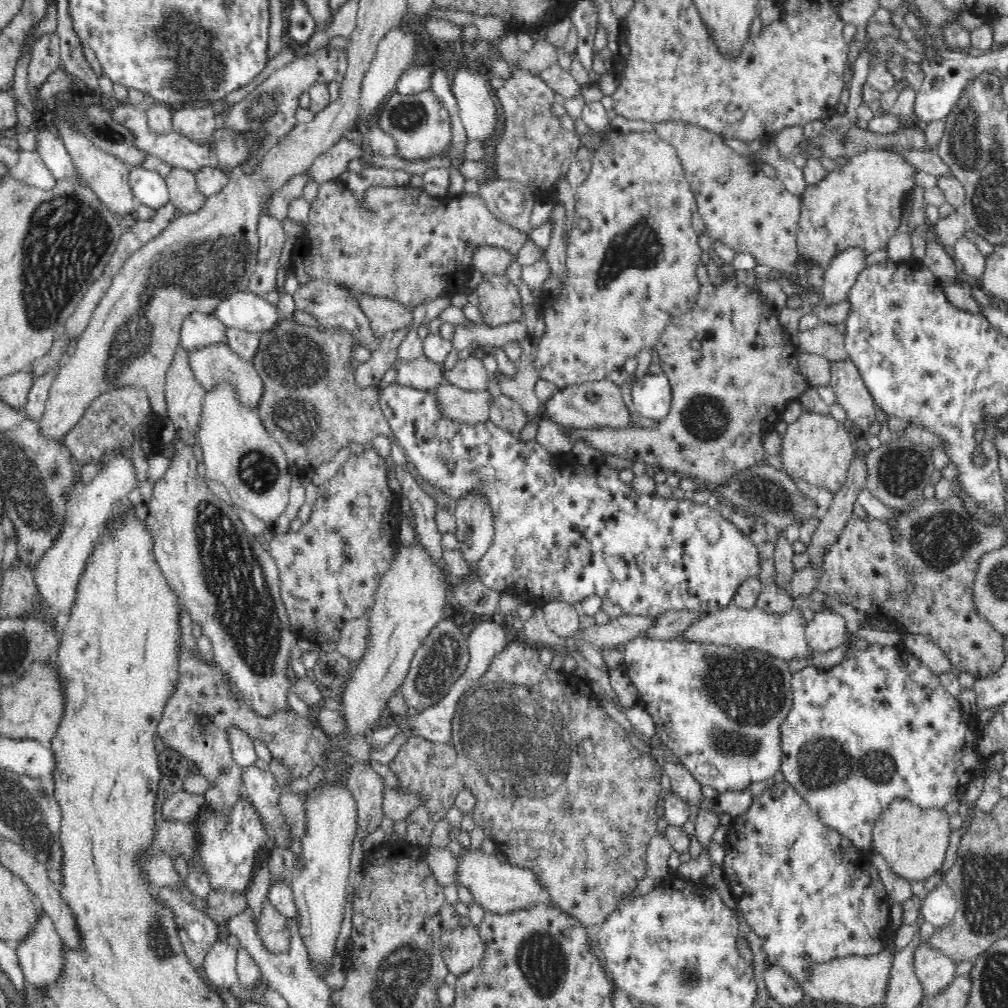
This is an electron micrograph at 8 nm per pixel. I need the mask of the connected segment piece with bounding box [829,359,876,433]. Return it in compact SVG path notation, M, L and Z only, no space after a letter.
M852 361L832 362L830 367L830 383L837 402L846 411L847 420L858 424L859 430L865 433L875 422L876 408L872 394Z

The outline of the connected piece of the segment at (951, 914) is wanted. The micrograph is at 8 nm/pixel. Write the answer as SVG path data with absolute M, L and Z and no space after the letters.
M945 883L923 899L920 914L935 928L947 926L955 917L958 904L952 890Z

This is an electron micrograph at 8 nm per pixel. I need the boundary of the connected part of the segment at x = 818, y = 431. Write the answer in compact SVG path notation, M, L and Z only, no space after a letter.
M809 412L803 414L799 421L790 423L780 436L779 453L782 470L792 478L807 482L814 491L818 488L838 493L848 476L851 460L856 453L852 449L849 430L839 424L830 415Z

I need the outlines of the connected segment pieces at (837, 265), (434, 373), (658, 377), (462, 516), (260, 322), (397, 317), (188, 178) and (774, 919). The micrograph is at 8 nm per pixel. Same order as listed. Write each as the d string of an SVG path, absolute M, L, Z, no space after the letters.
M853 247L830 258L824 272L824 285L821 288L824 298L821 303L834 305L847 298L860 273L868 267L867 256L863 248Z
M426 356L416 358L414 362L396 361L397 383L421 391L434 390L445 382L445 375L440 372L440 364L431 362Z
M664 373L654 374L644 386L633 386L632 409L645 418L662 421L670 413L671 388Z
M480 493L466 495L457 502L454 518L457 550L469 564L479 563L495 535L494 514L488 505L488 499Z
M248 290L235 293L223 300L217 305L213 316L227 328L258 332L259 334L272 330L278 320L283 318L277 306Z
M358 293L353 297L358 300L359 308L366 313L369 325L379 340L388 332L401 330L413 322L412 310L396 300Z
M171 167L164 178L169 192L169 202L184 213L193 213L205 202L205 196L200 192L192 171Z
M784 781L775 784L772 788L766 790L762 796L756 796L750 810L734 818L732 832L730 832L728 840L723 844L724 848L726 848L724 874L726 874L728 882L730 882L732 897L735 899L737 907L744 913L747 923L762 940L762 948L766 953L768 962L785 970L797 982L806 982L806 974L808 974L810 968L813 968L814 964L826 963L844 956L872 956L882 951L887 942L890 941L893 934L892 924L890 924L891 903L877 868L872 865L871 860L868 860L868 855L864 854L864 850L854 847L850 841L842 837L836 830L824 825L818 819L818 815L810 810L809 805L789 783Z

